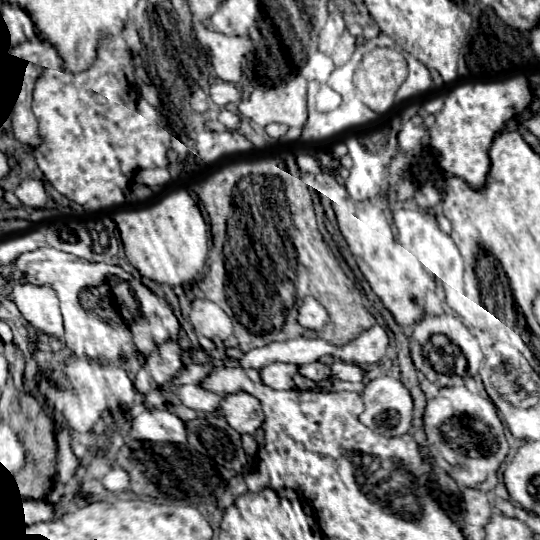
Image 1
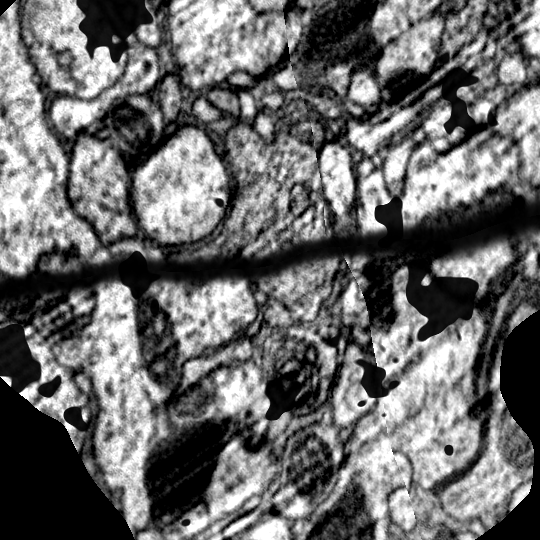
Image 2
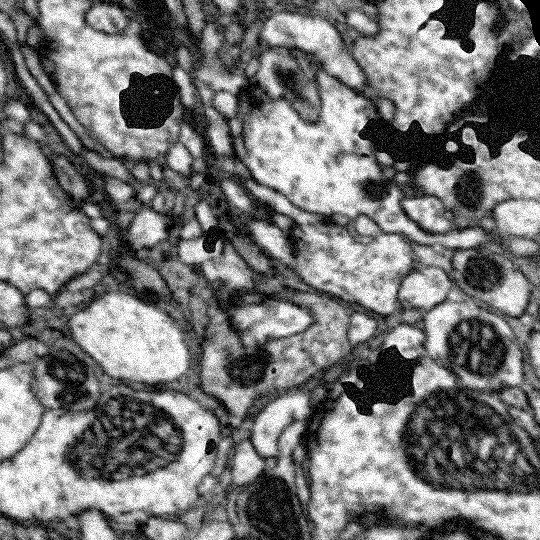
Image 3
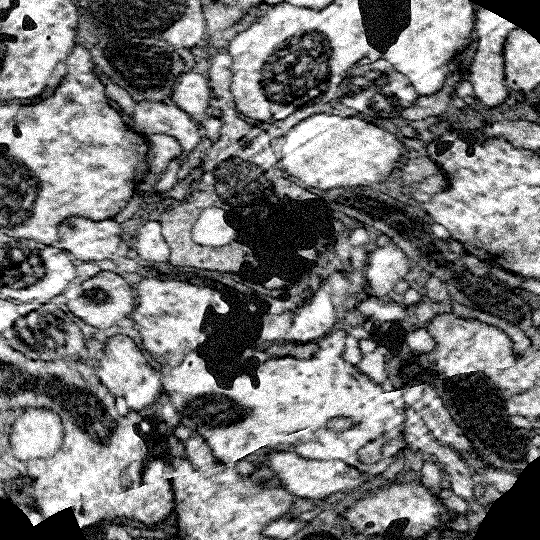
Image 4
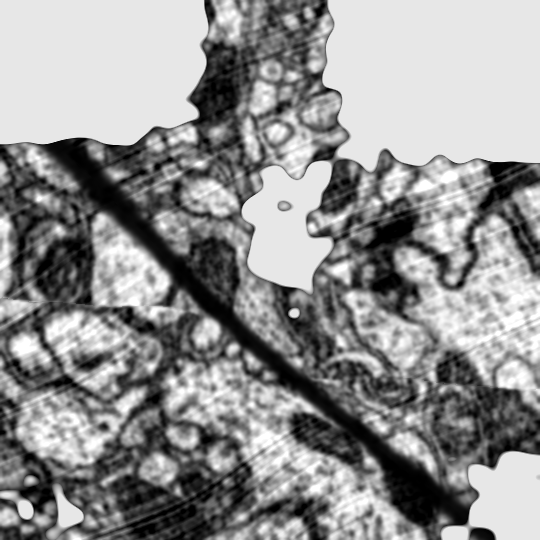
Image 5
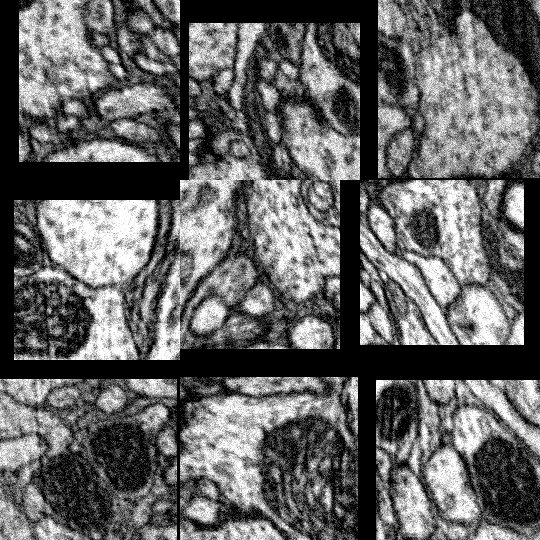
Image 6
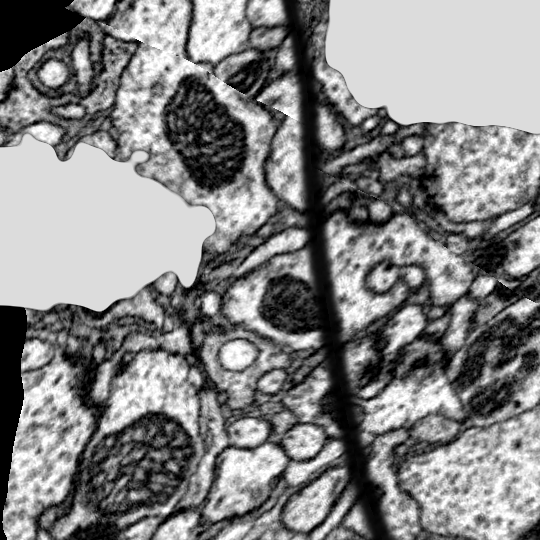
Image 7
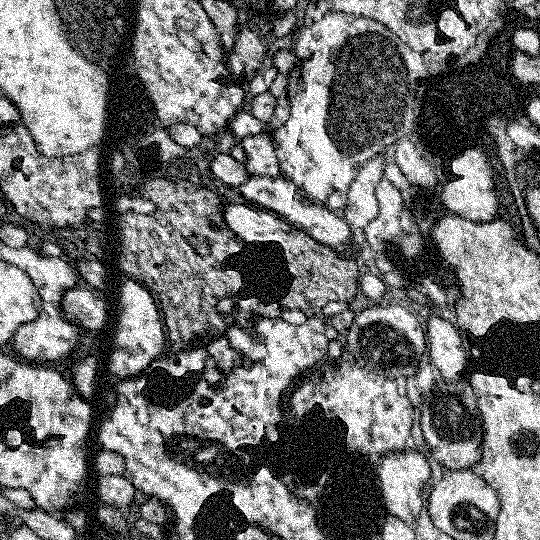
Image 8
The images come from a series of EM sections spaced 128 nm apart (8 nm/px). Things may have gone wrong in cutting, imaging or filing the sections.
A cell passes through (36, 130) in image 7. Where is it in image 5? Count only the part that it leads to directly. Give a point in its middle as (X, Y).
(26, 348)

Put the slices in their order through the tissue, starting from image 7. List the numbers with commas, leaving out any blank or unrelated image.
7, 6, 3, 4, 1, 5, 2, 8

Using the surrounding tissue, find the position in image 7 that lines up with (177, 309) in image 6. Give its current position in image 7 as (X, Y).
(269, 280)

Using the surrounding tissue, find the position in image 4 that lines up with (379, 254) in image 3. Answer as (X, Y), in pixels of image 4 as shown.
(172, 332)

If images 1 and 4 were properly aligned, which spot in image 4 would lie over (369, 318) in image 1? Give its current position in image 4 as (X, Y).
(176, 267)

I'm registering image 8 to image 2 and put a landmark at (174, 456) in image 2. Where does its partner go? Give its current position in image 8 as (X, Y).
(340, 498)

